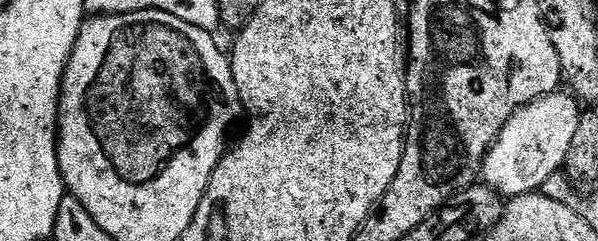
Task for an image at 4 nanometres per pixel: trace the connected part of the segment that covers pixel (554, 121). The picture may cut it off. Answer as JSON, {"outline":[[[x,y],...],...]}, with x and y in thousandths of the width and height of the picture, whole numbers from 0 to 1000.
{"outline":[[[953,386],[913,390],[891,432],[871,448],[838,531],[831,581],[808,668],[806,751],[843,826],[853,830],[873,805],[893,805],[943,701],[948,635],[965,552],[972,440]]]}

